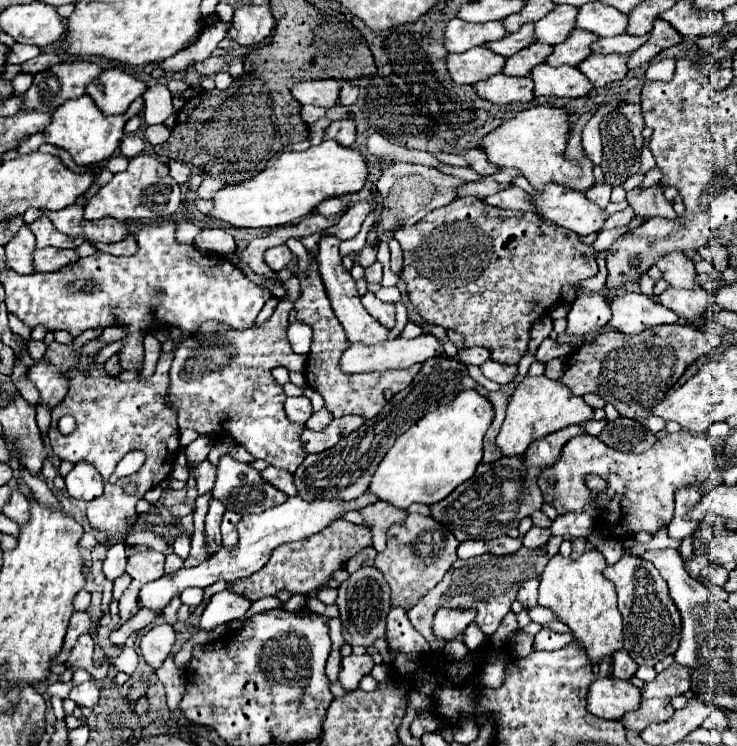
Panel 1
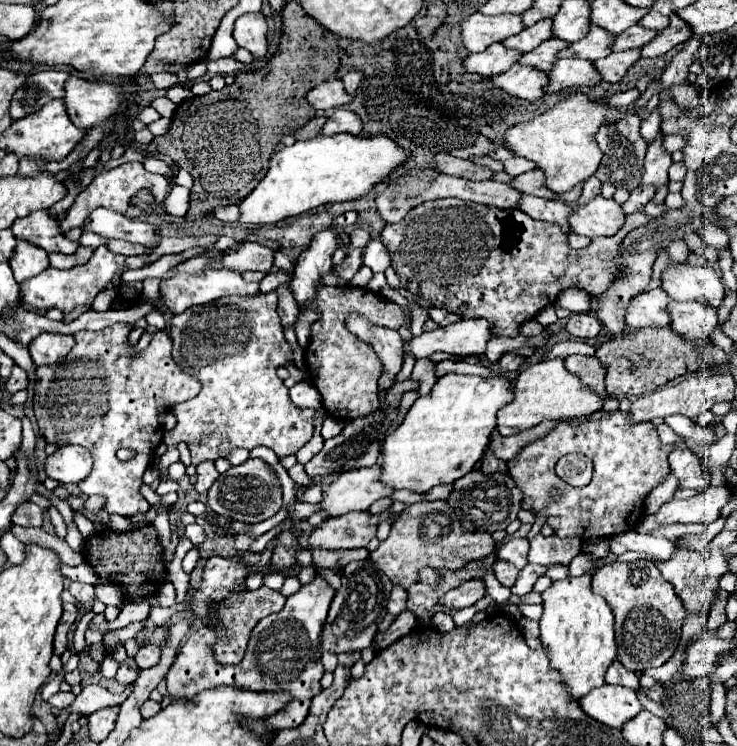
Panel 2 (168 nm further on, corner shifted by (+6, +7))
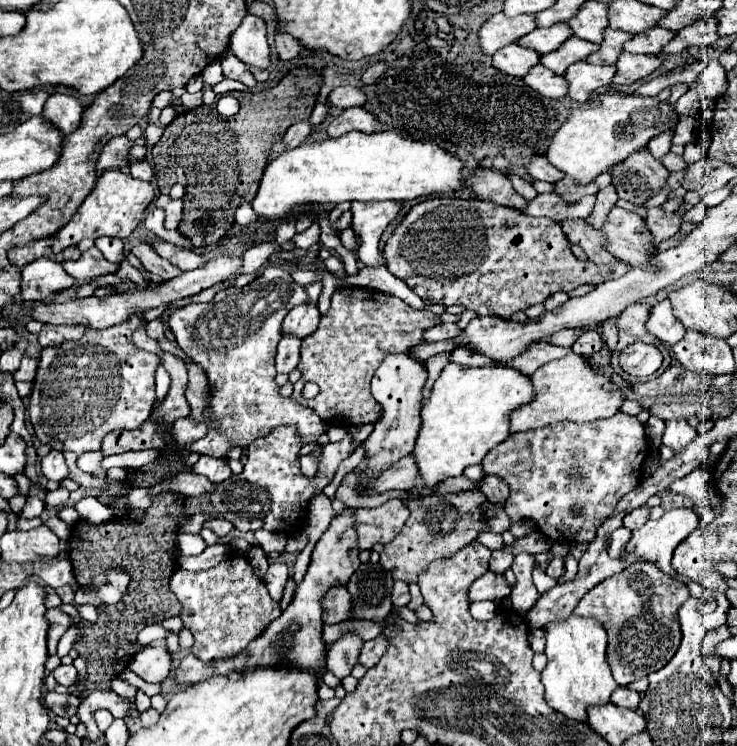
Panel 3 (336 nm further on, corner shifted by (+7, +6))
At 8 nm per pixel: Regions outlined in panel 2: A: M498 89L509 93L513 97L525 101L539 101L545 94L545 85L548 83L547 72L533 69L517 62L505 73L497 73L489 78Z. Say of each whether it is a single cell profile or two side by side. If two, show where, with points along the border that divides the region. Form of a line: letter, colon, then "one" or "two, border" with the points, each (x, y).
A: one

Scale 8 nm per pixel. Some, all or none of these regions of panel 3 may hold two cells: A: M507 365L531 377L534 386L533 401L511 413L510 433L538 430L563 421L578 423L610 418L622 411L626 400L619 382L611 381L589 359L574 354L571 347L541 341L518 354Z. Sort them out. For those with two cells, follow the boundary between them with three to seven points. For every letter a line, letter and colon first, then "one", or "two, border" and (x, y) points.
A: two, border (571, 351), (549, 361), (545, 365), (541, 365), (531, 376)

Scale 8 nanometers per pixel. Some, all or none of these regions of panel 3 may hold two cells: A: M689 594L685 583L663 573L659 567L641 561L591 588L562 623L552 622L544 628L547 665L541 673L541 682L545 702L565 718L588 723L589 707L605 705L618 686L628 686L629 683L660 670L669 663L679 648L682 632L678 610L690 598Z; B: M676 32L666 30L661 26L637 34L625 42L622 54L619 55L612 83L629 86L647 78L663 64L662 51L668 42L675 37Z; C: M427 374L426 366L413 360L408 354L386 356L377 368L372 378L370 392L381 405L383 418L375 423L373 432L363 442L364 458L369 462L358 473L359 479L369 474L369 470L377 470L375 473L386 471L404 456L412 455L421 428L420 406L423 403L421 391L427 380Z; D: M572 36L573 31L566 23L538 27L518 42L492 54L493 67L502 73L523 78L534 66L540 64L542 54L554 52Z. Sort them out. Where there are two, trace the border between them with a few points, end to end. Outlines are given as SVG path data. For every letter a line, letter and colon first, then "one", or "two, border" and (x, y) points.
A: two, border (571, 613), (593, 617), (604, 628), (607, 638), (606, 661), (612, 677), (620, 685)
B: two, border (624, 52), (653, 53), (662, 56)
C: one
D: two, border (515, 43), (530, 47), (541, 54)

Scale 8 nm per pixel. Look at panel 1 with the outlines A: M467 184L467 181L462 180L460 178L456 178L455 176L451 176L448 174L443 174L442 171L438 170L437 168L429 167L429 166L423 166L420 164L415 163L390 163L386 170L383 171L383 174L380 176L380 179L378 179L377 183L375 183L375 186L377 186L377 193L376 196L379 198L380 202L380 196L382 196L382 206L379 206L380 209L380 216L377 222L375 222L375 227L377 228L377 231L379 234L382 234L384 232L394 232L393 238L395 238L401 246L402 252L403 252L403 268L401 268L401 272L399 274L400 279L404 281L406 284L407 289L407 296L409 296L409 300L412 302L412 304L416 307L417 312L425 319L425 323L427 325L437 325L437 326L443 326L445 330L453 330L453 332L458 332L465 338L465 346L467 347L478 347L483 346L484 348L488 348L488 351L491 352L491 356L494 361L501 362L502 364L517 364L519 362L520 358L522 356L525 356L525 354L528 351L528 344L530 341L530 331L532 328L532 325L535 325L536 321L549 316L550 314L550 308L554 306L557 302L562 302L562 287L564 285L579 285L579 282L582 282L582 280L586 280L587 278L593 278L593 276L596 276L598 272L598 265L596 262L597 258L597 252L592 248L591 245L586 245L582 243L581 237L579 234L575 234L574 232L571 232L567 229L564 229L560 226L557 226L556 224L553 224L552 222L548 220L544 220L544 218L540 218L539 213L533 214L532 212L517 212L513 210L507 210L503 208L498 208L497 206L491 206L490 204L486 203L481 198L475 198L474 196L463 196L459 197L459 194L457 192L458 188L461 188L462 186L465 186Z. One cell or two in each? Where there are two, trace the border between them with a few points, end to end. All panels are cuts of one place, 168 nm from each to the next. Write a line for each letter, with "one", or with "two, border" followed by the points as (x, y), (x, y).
A: two, border (458, 197), (429, 211), (415, 223), (397, 227), (393, 231)

